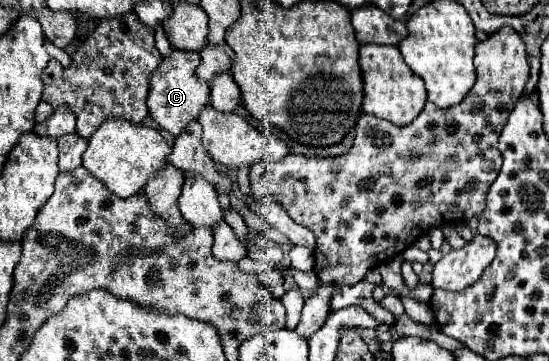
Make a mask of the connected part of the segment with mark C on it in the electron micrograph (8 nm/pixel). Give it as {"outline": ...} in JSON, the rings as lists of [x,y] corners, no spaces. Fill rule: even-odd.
{"outline":[[[176,52],[164,56],[158,64],[156,72],[150,76],[150,92],[148,92],[148,110],[154,120],[168,130],[172,136],[178,136],[192,120],[196,120],[200,108],[208,104],[210,86],[196,76],[196,66],[200,62],[198,52]]]}

